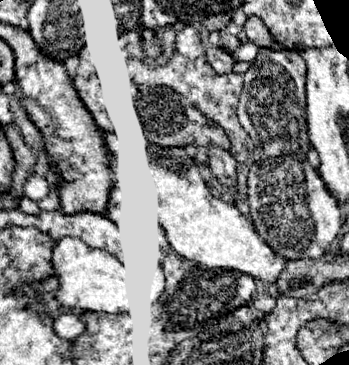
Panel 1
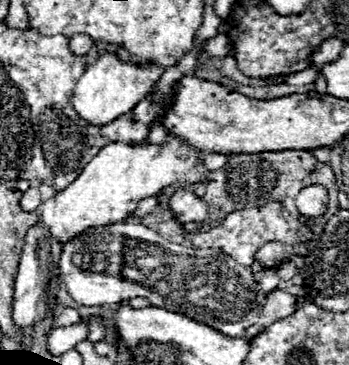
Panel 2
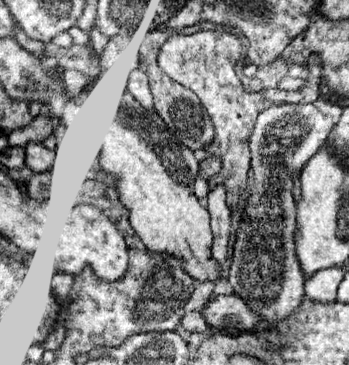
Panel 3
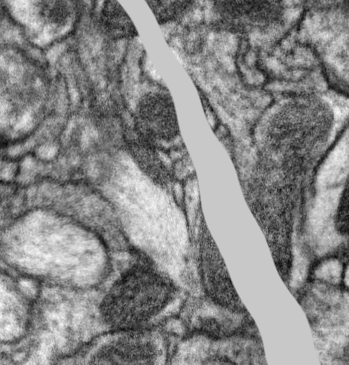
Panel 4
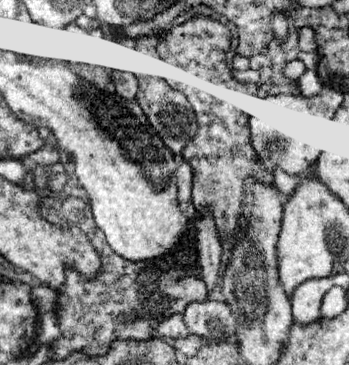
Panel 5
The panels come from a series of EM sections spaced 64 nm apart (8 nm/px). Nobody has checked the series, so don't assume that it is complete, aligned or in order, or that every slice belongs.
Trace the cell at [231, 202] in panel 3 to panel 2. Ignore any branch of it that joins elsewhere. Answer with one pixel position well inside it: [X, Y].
[243, 232]

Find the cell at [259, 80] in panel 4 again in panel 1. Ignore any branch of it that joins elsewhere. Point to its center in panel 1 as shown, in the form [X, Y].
[223, 63]

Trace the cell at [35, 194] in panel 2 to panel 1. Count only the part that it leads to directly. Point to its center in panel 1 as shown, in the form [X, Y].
[265, 303]

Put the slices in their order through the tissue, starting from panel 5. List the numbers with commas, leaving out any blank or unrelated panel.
5, 3, 4, 1, 2

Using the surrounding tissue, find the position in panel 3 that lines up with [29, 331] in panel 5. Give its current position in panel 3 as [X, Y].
[48, 318]

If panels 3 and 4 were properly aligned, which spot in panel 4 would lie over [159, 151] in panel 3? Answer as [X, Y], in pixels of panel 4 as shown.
[130, 148]

